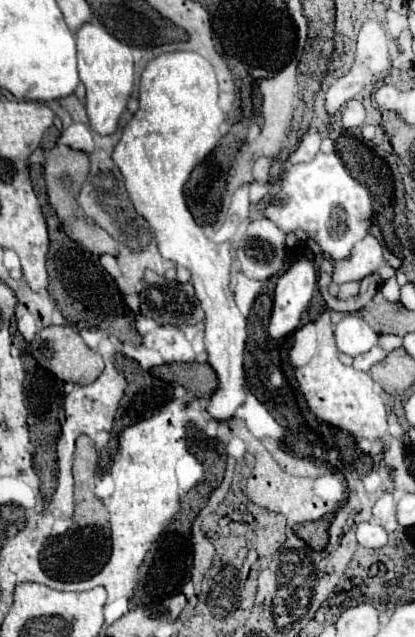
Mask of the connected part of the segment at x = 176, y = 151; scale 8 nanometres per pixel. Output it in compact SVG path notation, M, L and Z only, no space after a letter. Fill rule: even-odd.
M172 51L162 53L146 63L146 69L140 77L140 109L134 113L134 117L126 123L120 141L116 143L112 151L112 159L116 167L120 169L124 177L126 191L134 203L134 209L138 215L142 215L156 237L160 255L164 259L174 261L176 265L186 267L192 273L192 285L196 289L196 297L200 299L200 305L206 313L206 351L208 351L208 363L218 375L218 389L208 401L208 411L214 419L228 421L234 411L244 403L244 347L246 347L246 317L240 313L234 295L230 291L230 265L232 265L232 251L230 243L226 247L212 243L208 237L204 237L202 227L196 225L194 217L190 215L186 201L184 201L184 183L188 181L192 169L218 145L220 141L220 125L226 119L224 111L218 105L218 81L214 67L208 59L204 59L200 53L194 51Z

